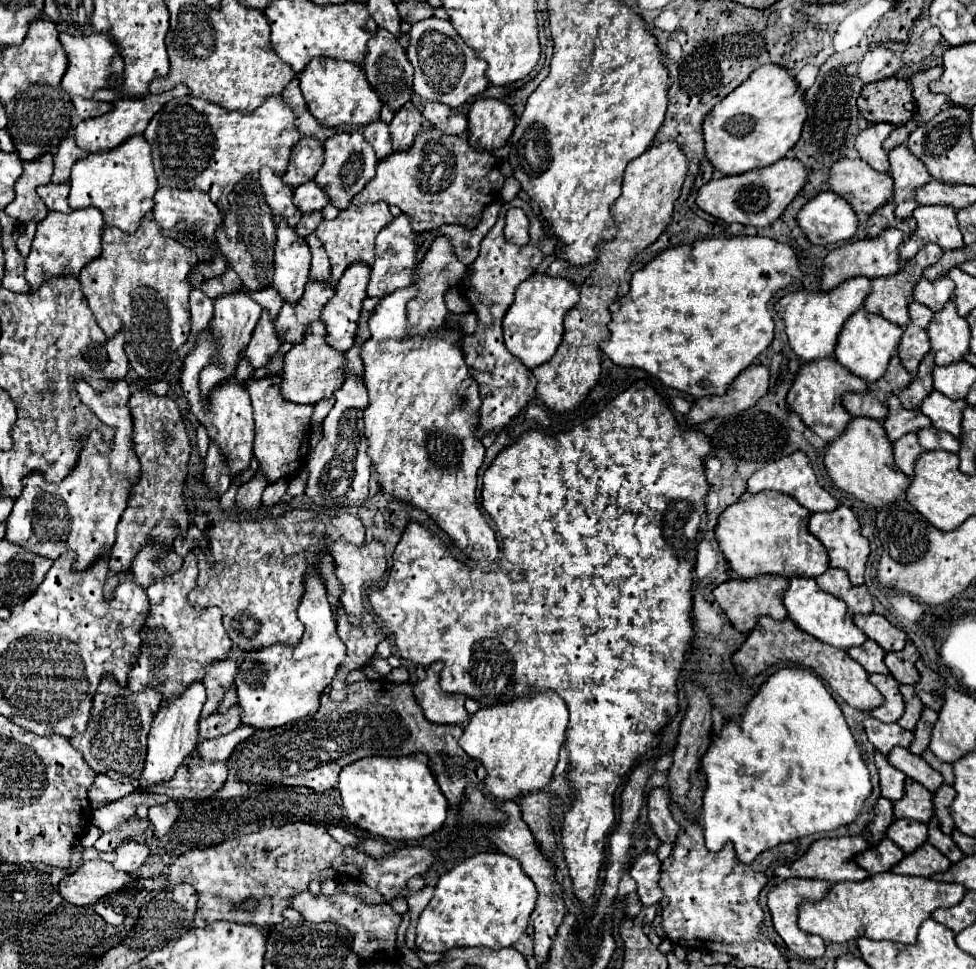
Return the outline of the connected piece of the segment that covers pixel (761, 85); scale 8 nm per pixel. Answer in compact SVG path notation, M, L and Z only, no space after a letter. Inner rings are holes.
M764 64L742 86L738 86L734 92L730 92L726 98L722 98L706 116L702 124L704 134L704 146L706 146L706 158L714 166L714 170L722 172L724 176L744 174L752 168L764 168L768 164L778 162L786 156L786 152L798 142L802 134L802 126L806 120L806 104L804 104L804 92L796 84L796 80L782 70L782 66L776 64Z

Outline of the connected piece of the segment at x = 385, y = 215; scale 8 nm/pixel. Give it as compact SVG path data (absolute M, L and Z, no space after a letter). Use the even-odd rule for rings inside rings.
M378 204L378 206L350 206L350 210L342 210L338 214L338 218L326 222L322 220L316 236L320 238L324 250L330 256L330 264L332 264L332 280L338 282L344 274L344 270L354 264L354 262L364 262L368 266L372 266L374 262L374 236L378 236L378 232L382 228L386 228L392 222L392 214L388 210L386 204Z

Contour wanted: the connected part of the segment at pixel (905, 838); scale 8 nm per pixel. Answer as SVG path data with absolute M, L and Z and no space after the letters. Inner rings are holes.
M894 820L894 824L888 828L888 838L906 854L912 854L926 842L928 826L918 820Z

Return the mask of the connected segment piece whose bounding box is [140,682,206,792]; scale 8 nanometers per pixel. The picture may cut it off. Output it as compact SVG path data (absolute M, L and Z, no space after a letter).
M196 682L194 686L190 686L190 690L186 690L186 694L182 694L182 698L174 698L170 706L166 706L166 702L162 704L160 712L154 718L154 726L148 738L148 754L146 754L146 762L144 762L144 770L140 778L140 788L144 792L148 792L150 786L172 780L176 770L184 762L184 758L196 748L198 722L200 722L200 712L204 702L206 702L206 690L200 682Z

